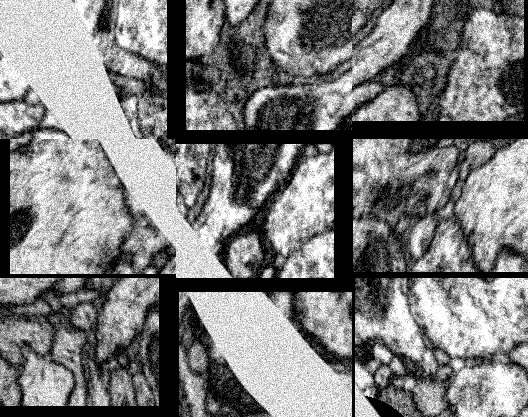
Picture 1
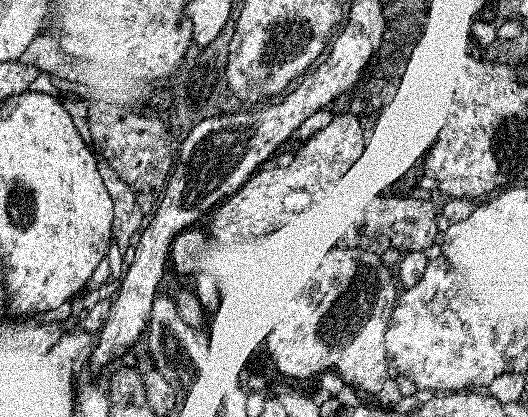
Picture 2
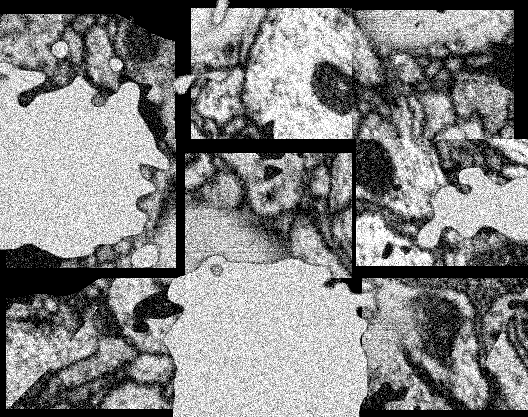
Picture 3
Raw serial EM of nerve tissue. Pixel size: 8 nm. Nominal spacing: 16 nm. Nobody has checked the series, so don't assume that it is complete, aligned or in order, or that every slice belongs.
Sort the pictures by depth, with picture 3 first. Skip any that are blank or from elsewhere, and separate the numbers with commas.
3, 1, 2

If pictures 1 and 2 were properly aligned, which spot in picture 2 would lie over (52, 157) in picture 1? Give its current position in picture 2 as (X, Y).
(22, 123)

